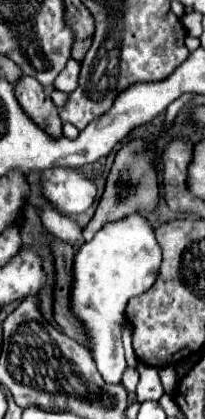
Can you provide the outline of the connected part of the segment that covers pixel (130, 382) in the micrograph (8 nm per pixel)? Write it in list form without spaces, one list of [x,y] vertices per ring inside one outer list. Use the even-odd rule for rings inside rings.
[[[126,369],[124,375],[122,375],[122,385],[126,387],[126,391],[136,391],[136,385],[138,385],[138,371],[136,369]]]

